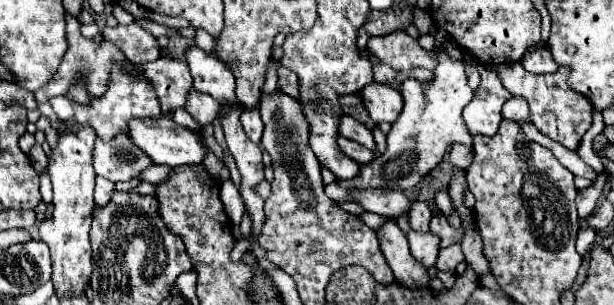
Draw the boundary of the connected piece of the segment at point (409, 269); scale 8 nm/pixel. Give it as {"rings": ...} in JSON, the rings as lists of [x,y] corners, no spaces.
{"rings":[[[388,217],[386,223],[380,229],[376,229],[376,233],[380,239],[380,249],[390,265],[396,281],[402,281],[402,285],[412,287],[412,289],[426,287],[430,283],[428,271],[424,265],[418,265],[418,261],[414,261],[414,257],[410,255],[406,235],[398,227],[396,219]]]}

